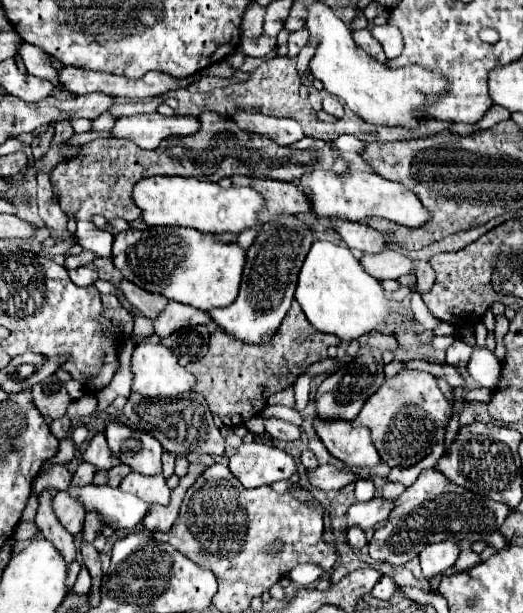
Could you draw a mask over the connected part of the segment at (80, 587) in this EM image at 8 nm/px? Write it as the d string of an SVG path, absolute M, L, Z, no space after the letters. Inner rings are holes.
M81 566L81 572L79 572L79 576L77 576L77 582L75 582L73 592L75 592L75 594L89 594L89 588L91 588L91 576L89 576L87 568Z

